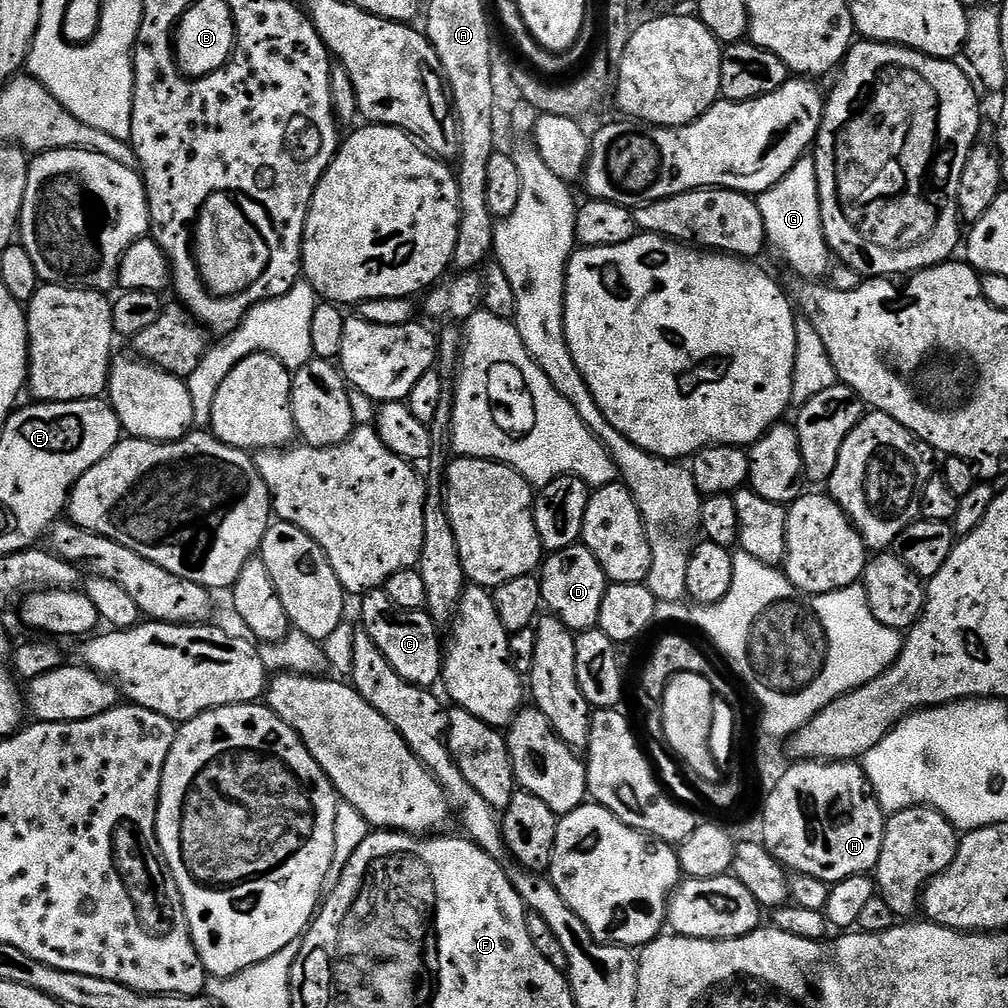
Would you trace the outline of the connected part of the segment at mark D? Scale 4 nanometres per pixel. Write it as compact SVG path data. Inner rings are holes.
M577 542L557 552L548 552L538 569L538 579L543 607L558 617L572 633L591 632L599 625L602 598L606 598L610 581L598 558L594 558L585 544Z

